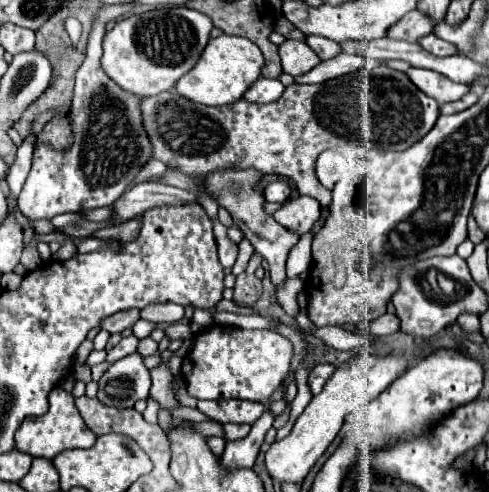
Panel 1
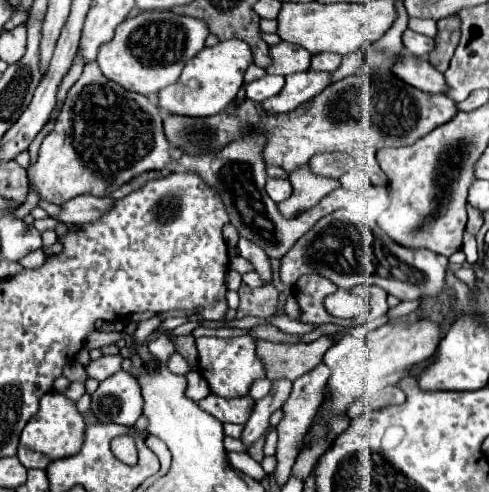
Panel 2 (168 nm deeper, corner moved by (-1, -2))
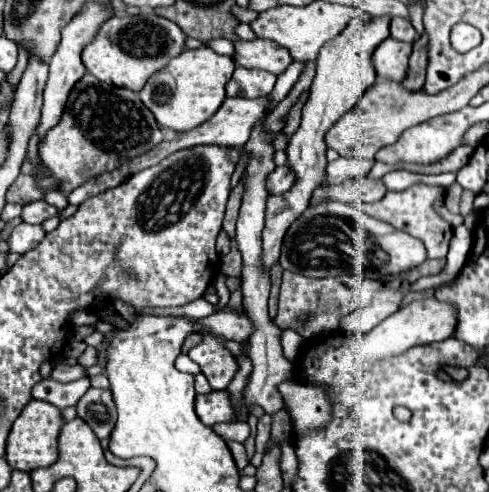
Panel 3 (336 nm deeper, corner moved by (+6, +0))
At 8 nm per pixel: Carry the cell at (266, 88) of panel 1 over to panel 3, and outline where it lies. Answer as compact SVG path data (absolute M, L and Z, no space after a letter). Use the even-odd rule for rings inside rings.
M237 66L231 80L227 82L227 96L239 98L261 98L267 96L275 86L275 74L265 70L249 70Z

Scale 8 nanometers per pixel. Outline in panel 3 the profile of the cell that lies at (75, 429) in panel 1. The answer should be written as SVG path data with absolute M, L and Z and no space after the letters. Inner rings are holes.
M31 400L19 418L13 422L9 438L7 438L7 448L5 448L5 460L13 470L21 472L31 472L35 468L45 468L51 466L59 452L57 452L57 436L61 430L61 410L53 408L51 404L45 404L41 400Z

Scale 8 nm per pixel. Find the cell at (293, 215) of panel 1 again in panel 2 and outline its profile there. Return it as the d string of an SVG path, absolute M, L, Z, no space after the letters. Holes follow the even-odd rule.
M302 166L296 174L290 174L290 182L294 188L292 196L278 204L278 210L282 212L284 218L294 218L314 208L316 202L320 202L326 194L330 194L340 186L340 182L334 178L312 174L308 166Z

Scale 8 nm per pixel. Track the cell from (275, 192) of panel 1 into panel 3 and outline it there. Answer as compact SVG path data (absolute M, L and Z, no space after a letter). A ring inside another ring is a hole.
M277 166L273 174L269 174L269 180L267 180L267 188L271 194L283 194L287 192L293 184L295 184L297 176L293 174L291 168L287 166Z

